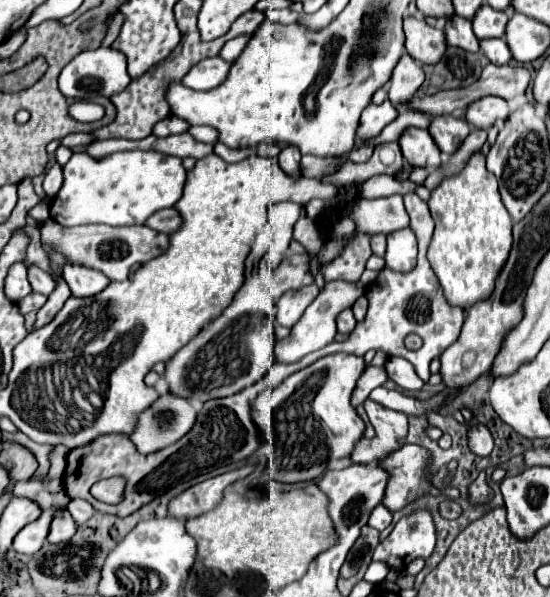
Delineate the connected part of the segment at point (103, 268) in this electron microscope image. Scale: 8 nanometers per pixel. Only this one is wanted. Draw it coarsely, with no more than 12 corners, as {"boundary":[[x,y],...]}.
{"boundary":[[40,226],[42,244],[126,280],[170,248],[148,226]]}

